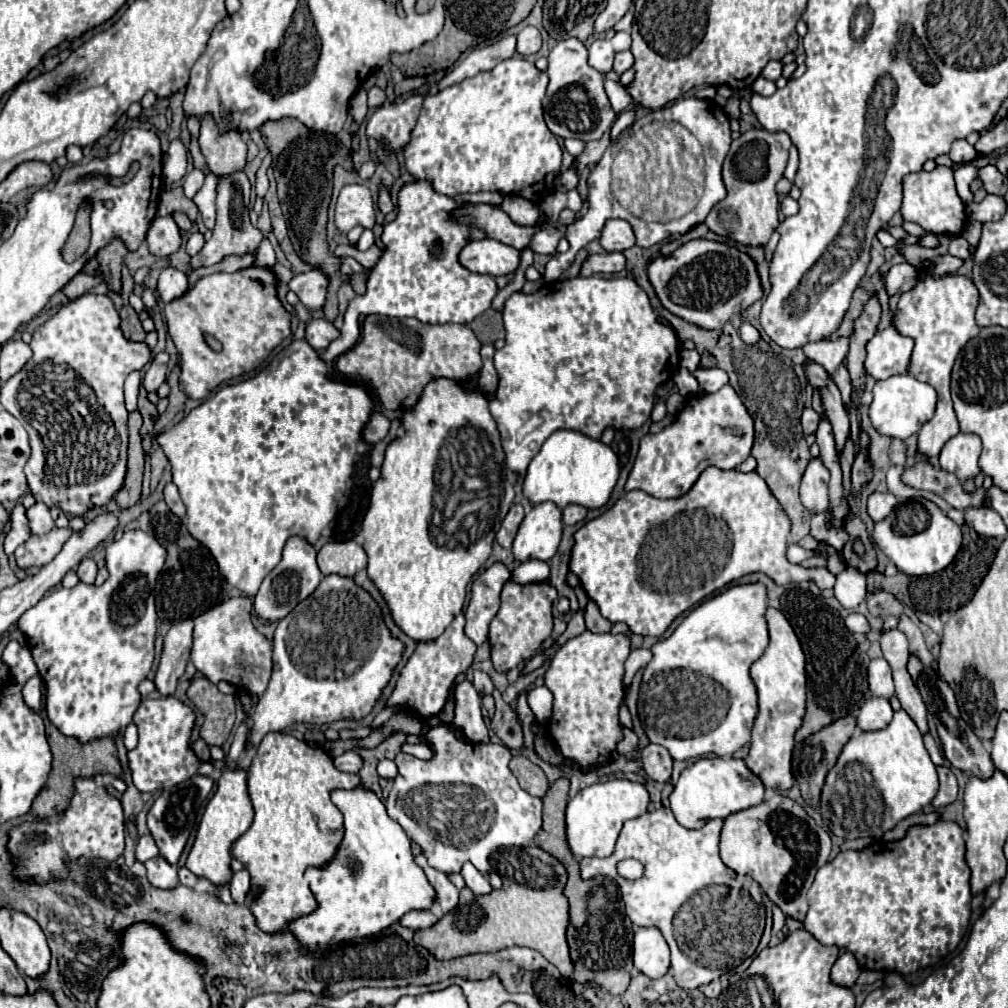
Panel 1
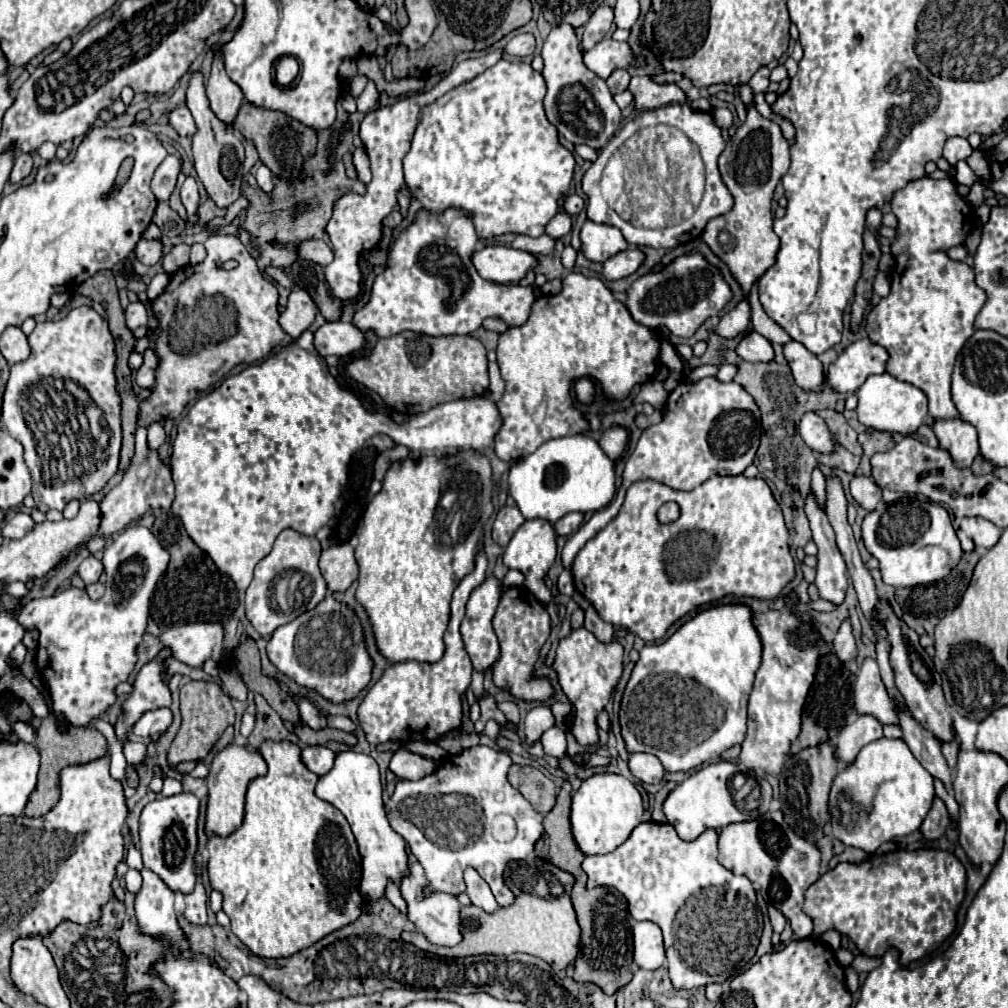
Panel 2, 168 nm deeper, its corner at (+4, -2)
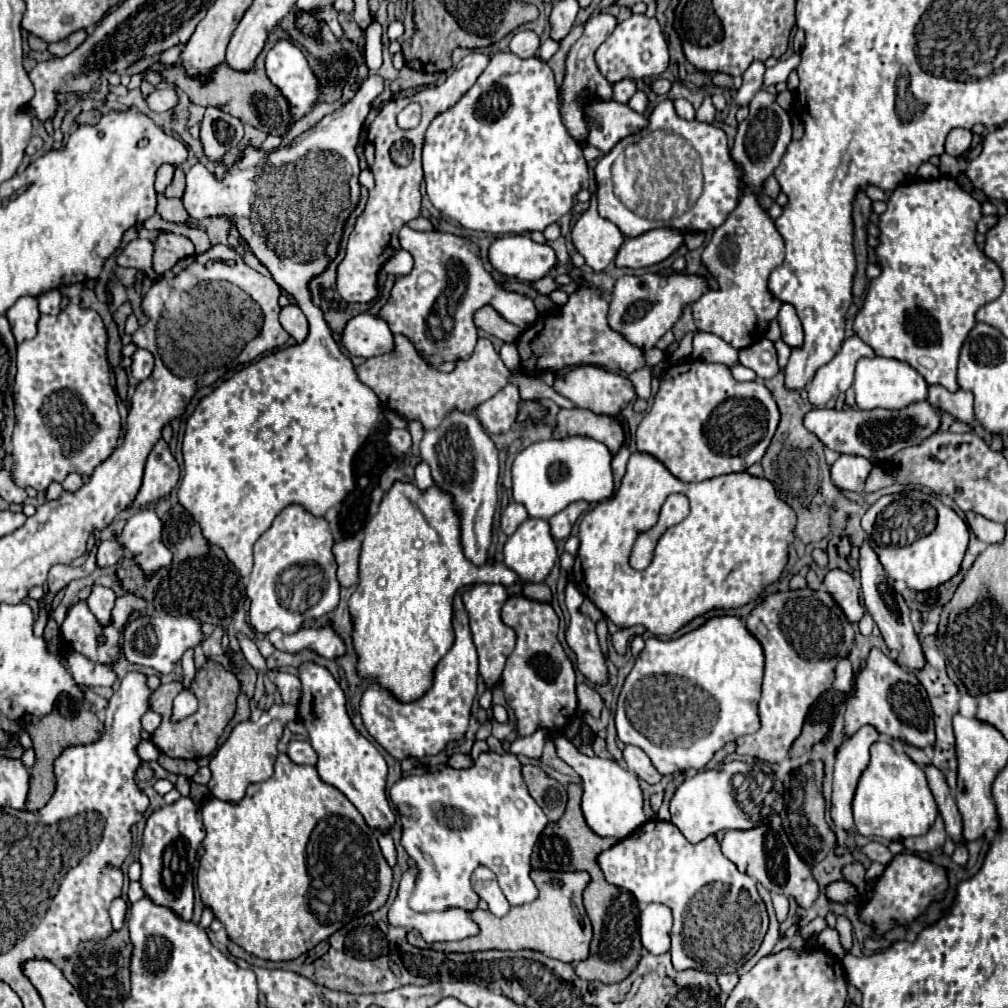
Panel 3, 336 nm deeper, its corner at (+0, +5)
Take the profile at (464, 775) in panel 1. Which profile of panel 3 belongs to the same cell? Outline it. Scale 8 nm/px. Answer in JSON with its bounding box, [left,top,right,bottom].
[389,751,547,913]

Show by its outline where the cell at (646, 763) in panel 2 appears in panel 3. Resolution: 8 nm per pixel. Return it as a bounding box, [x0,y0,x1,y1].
[623,745,661,785]

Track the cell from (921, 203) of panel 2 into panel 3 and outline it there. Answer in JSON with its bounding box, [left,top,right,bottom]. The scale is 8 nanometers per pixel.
[853,177,1003,391]

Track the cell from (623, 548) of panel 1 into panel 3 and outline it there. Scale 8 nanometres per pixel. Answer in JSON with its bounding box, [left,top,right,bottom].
[573,451,795,635]

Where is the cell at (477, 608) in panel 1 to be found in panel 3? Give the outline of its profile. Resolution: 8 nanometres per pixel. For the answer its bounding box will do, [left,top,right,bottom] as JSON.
[461,583,515,689]

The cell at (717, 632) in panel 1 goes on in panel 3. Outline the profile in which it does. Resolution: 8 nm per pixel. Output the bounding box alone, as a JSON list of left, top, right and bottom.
[615,615,763,775]

